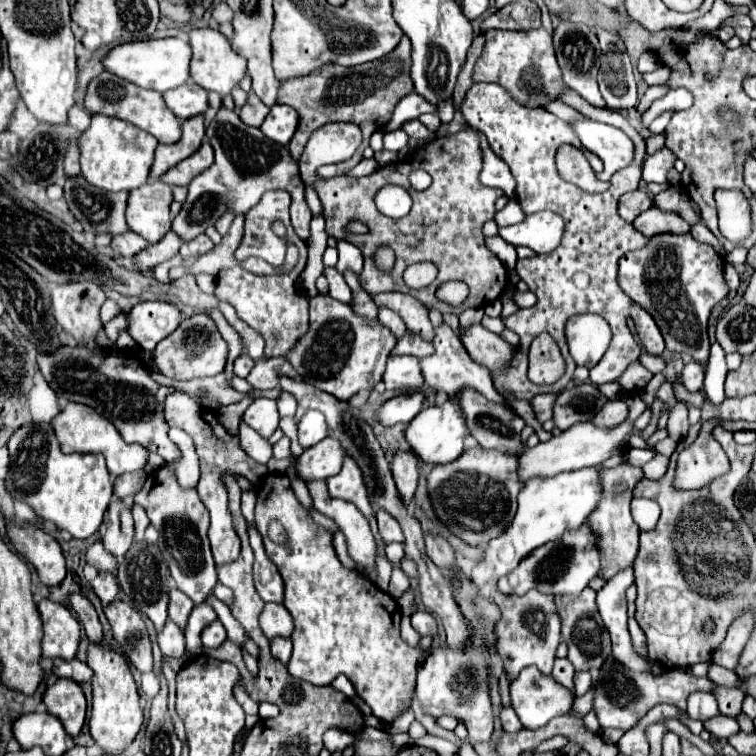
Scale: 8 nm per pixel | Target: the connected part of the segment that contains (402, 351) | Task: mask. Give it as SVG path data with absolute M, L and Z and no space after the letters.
M406 333L402 339L398 339L396 347L392 349L392 355L414 355L418 359L432 355L434 353L434 345L430 341L420 339L414 333Z

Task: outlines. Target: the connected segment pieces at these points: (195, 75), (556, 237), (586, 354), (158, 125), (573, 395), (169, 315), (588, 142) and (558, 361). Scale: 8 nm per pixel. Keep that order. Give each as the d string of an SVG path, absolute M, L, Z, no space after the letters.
M210 27L206 29L190 29L190 47L192 47L192 61L190 61L190 77L196 85L204 87L206 91L216 91L220 95L228 95L234 85L246 75L246 59L230 49L228 39Z
M554 211L528 215L522 223L500 227L500 237L512 245L530 247L536 253L550 253L560 245L564 221Z
M574 315L566 323L566 339L574 361L582 361L584 367L592 369L610 345L612 333L608 323L598 315Z
M108 71L100 73L98 77L94 77L90 83L88 83L88 91L86 91L86 99L84 99L84 107L96 115L96 113L102 113L102 115L108 115L108 117L118 117L118 119L124 119L124 121L130 121L132 125L148 131L150 135L154 135L158 139L158 143L176 143L182 135L182 129L180 129L180 121L178 117L166 107L162 95L158 91L152 91L152 89L142 89L134 83L128 83Z
M580 383L558 395L558 401L554 405L554 423L558 429L564 431L574 423L588 421L594 413L602 409L606 401L608 397L602 395L596 385Z
M144 301L128 313L128 335L148 353L180 325L180 311L172 303Z
M592 119L578 121L572 127L574 127L576 135L580 137L582 145L602 159L604 171L598 173L598 177L602 181L608 181L616 171L620 171L622 167L632 163L634 143L630 141L630 137L624 131L620 131L612 125L596 123Z
M542 333L532 341L528 349L528 361L528 379L532 383L554 383L564 373L564 359L548 333Z

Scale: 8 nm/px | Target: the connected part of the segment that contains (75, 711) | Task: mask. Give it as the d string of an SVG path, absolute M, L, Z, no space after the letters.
M58 679L44 693L44 705L50 715L58 717L70 737L76 737L86 719L86 699L78 683Z

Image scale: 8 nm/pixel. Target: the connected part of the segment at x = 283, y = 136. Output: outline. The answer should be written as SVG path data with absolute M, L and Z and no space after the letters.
M274 105L260 129L268 139L280 145L288 145L296 127L298 127L298 113L288 105Z

